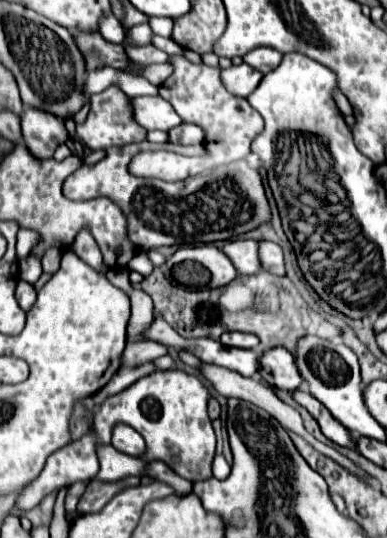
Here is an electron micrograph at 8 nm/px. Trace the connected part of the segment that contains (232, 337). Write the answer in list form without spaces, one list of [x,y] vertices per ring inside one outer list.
[[[224,332],[220,336],[220,342],[224,346],[234,346],[234,348],[256,348],[260,340],[254,334],[246,332]]]

